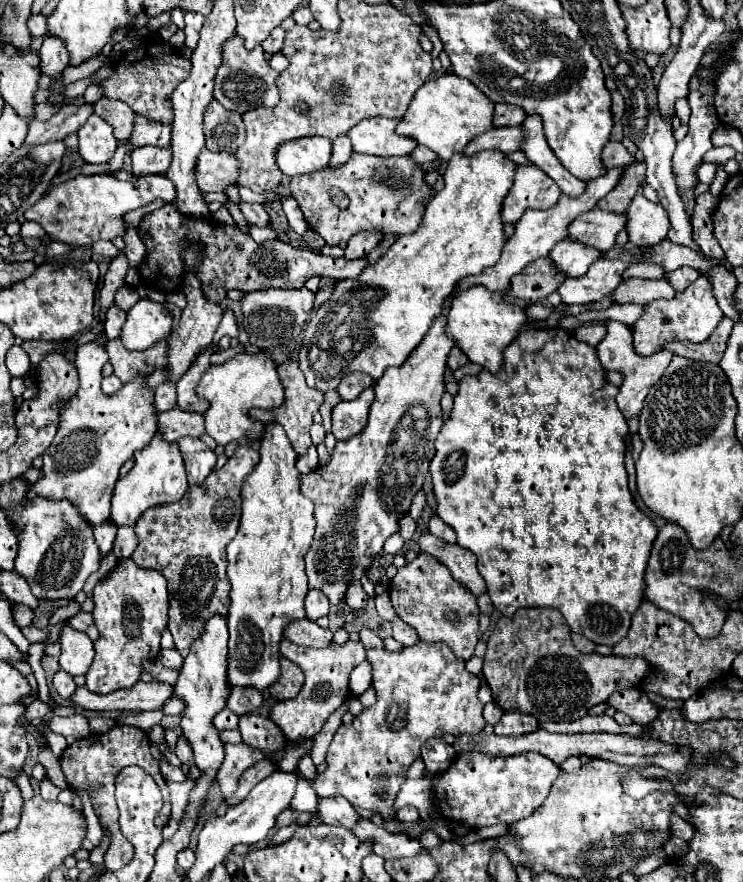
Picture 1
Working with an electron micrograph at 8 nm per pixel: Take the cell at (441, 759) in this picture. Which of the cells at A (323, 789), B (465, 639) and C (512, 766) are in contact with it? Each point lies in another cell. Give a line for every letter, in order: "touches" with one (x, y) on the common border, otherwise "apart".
A: touches (426, 741)
B: apart
C: touches (447, 768)

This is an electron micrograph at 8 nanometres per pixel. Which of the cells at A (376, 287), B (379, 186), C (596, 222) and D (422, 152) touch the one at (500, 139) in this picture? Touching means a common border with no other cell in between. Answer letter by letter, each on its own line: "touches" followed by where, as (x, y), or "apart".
A: touches (483, 150)
B: apart
C: apart
D: apart

